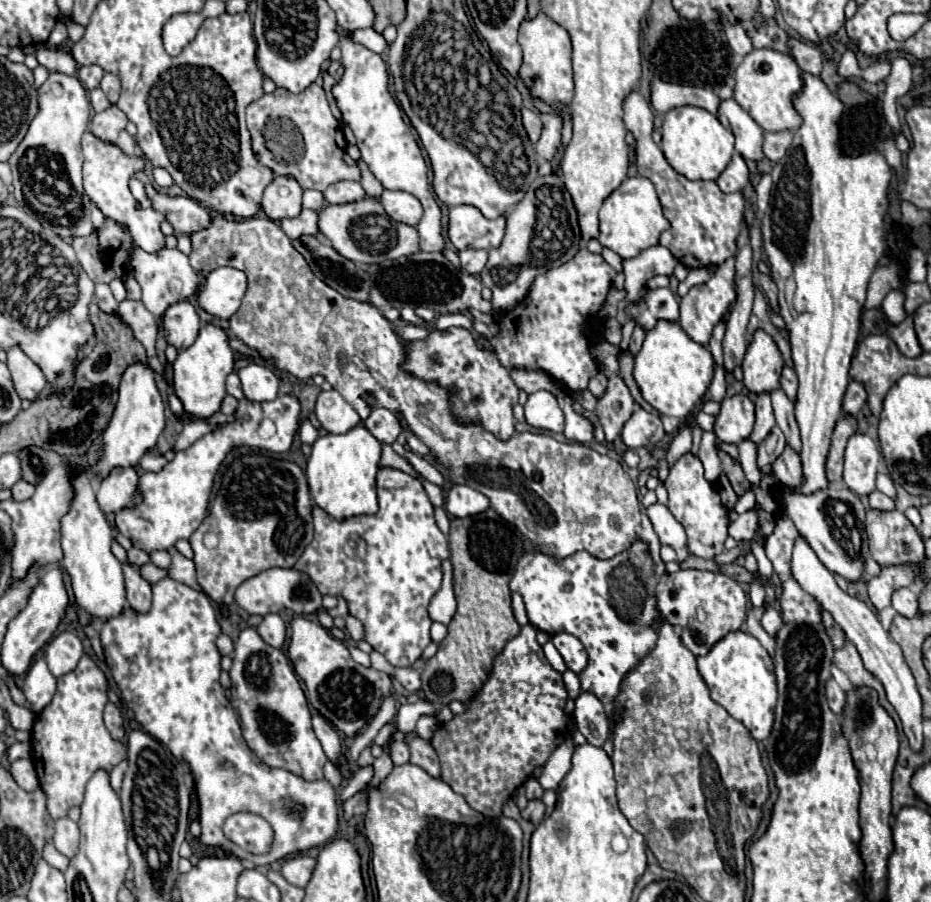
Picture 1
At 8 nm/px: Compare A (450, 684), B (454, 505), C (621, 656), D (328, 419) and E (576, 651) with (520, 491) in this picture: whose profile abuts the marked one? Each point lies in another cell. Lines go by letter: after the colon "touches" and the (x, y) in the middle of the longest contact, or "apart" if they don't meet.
A: touches (511, 525)
B: touches (476, 490)
C: touches (581, 550)
D: touches (348, 402)
E: apart

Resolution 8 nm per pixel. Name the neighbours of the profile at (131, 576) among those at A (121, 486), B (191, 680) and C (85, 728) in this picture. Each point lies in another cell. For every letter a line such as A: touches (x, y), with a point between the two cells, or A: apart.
A: apart
B: touches (150, 605)
C: apart

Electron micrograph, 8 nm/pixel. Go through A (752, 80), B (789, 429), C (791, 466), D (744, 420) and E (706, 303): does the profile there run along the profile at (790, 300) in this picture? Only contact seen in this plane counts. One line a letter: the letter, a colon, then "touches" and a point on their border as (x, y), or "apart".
A: touches (792, 101)
B: touches (797, 427)
C: touches (801, 472)
D: apart
E: apart

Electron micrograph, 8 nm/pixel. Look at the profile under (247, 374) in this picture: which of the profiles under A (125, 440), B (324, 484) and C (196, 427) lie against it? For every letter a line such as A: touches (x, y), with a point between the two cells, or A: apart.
A: apart
B: apart
C: apart

